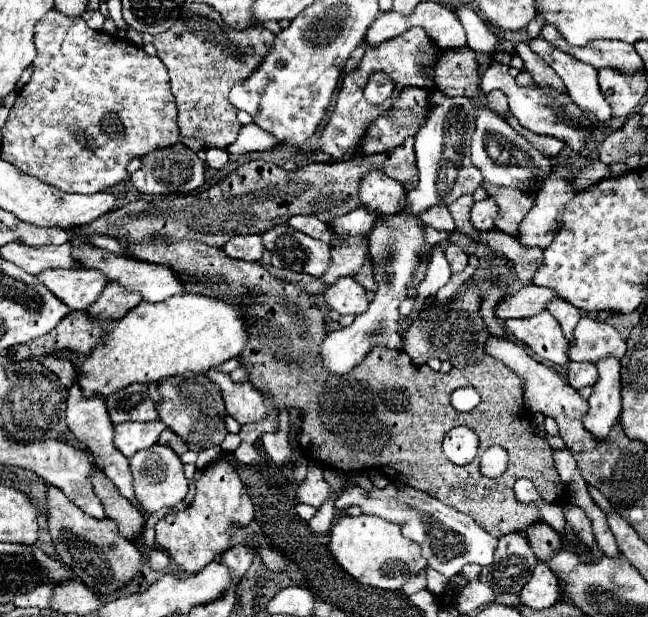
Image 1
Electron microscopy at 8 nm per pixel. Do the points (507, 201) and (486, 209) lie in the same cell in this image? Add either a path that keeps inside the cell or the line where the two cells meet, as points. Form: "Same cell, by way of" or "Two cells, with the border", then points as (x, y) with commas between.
Two cells, with the border (488, 197), (494, 199), (498, 206), (498, 214), (494, 219), (494, 228)

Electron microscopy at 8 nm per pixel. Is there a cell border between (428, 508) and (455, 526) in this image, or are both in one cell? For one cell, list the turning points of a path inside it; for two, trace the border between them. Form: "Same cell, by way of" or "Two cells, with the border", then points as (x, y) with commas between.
Same cell, by way of (442, 508)

